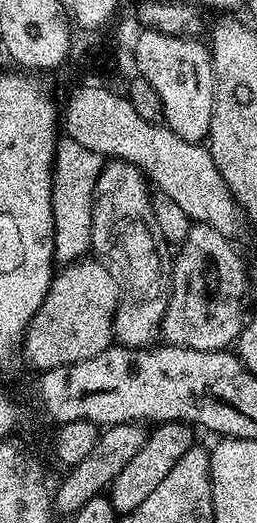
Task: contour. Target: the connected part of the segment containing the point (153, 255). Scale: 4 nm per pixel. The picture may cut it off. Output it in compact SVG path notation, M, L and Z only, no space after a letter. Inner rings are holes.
M116 159L110 160L104 166L97 180L97 198L93 201L93 248L96 260L100 261L105 266L107 271L111 271L111 275L115 279L119 290L119 300L117 302L117 313L113 316L113 335L118 345L126 345L128 349L144 349L154 344L153 340L158 340L161 337L161 321L165 317L165 312L169 307L169 296L173 291L173 262L174 258L169 257L171 246L168 239L163 235L163 231L159 231L159 222L155 219L155 211L153 210L153 193L151 192L150 182L147 180L144 173L137 166L119 161Z

